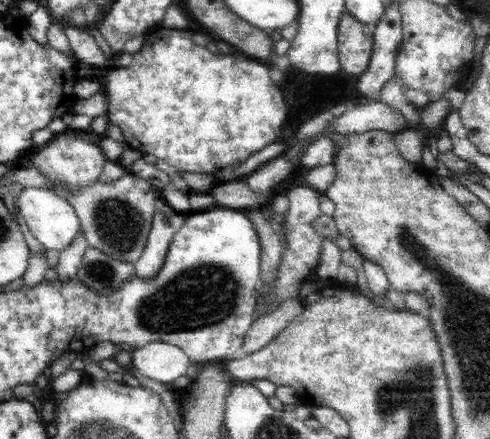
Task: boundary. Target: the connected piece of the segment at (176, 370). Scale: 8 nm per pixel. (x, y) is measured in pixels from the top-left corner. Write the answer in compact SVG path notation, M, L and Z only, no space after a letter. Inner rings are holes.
M159 340L131 352L131 367L159 383L171 383L177 377L185 376L189 365L192 365L189 356L181 348Z

